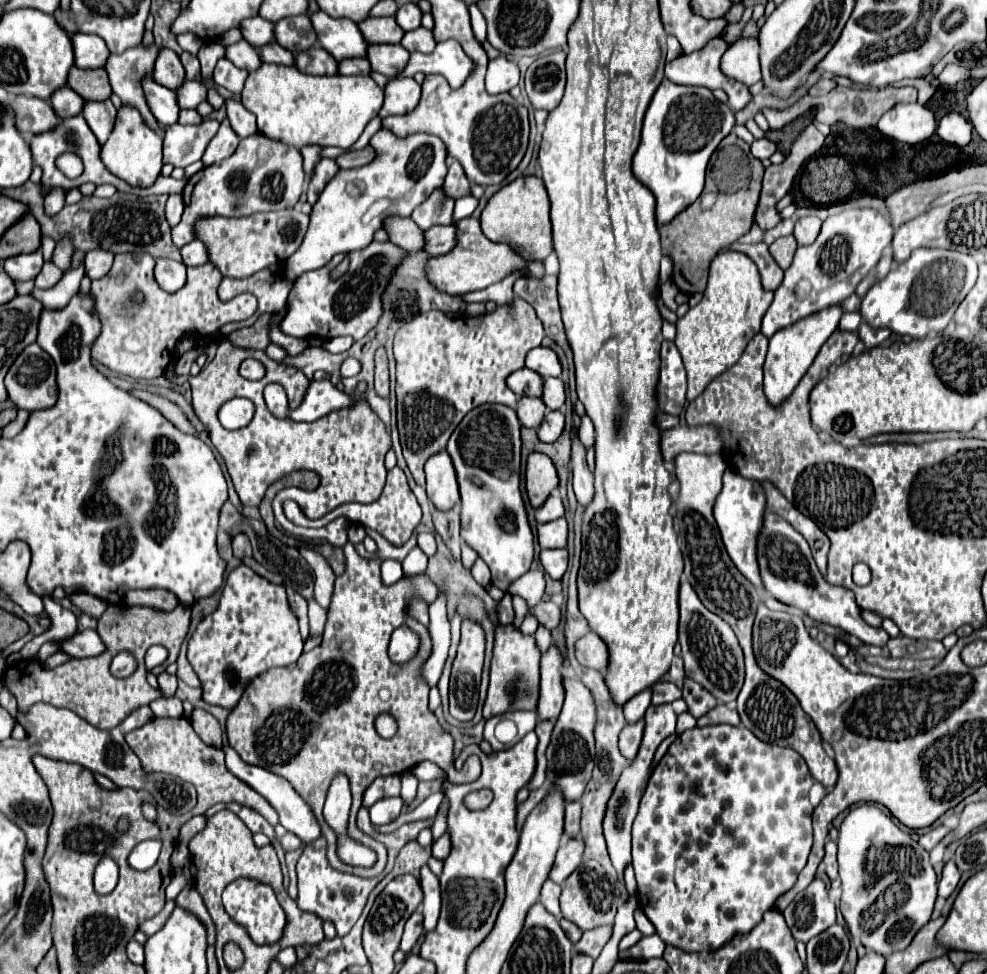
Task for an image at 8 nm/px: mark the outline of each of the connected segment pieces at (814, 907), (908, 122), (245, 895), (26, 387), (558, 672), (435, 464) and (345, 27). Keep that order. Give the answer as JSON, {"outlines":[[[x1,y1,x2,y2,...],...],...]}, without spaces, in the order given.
{"outlines":[[[814,879,808,889,796,895,796,899,784,909,784,919,796,941,810,941,824,929,836,923,836,907,828,897,828,889,822,879]],[[898,103,878,121,880,133,908,145,926,141,934,133,934,129,934,113,918,103]],[[240,877,236,881,232,881,224,893,222,893,222,903,226,913,240,925,246,927,248,935,252,937,254,943,258,945,266,945,266,943,274,943,280,939,282,935,282,927,286,923,286,915,276,899,276,893,272,891,272,887,256,881,256,879,248,879,248,877]],[[38,343,28,345,18,355,18,359,14,361,14,365,10,367,10,371,6,375,6,389,8,389,10,401,14,401,18,405,18,409,36,411,36,409,48,409,48,407,52,407,56,403,56,399,58,399,56,367,54,367,52,357]],[[556,643,542,653,540,661,540,699,538,699,538,717,540,719,556,719,560,715,560,707,564,701,564,685,562,685,562,665,564,655]],[[448,451,432,455,424,465,426,471,426,493,436,505,436,509,452,509,460,501,460,491,456,483,456,469]],[[324,11,310,15,312,25,318,33,318,43,338,61,352,57,366,57,368,43,362,39,358,25,352,19,334,19]]]}

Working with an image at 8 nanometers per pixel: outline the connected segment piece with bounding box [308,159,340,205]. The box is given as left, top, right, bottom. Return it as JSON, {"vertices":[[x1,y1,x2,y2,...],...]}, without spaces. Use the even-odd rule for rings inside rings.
{"vertices":[[322,159,316,165,316,171,308,185,308,203,310,205,316,203,316,197,320,197,320,191,330,183,330,179,336,175,336,171,340,171,340,167,336,167,336,159]]}

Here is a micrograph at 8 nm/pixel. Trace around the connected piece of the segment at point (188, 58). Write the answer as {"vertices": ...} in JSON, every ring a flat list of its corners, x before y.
{"vertices":[[182,53,180,55,180,61,186,69,186,77,188,79,198,79,200,77,200,63,198,63,198,57,196,55,190,55,190,53]]}

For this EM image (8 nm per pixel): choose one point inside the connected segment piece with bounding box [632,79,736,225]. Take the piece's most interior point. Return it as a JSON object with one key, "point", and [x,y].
{"point":[683,126]}

